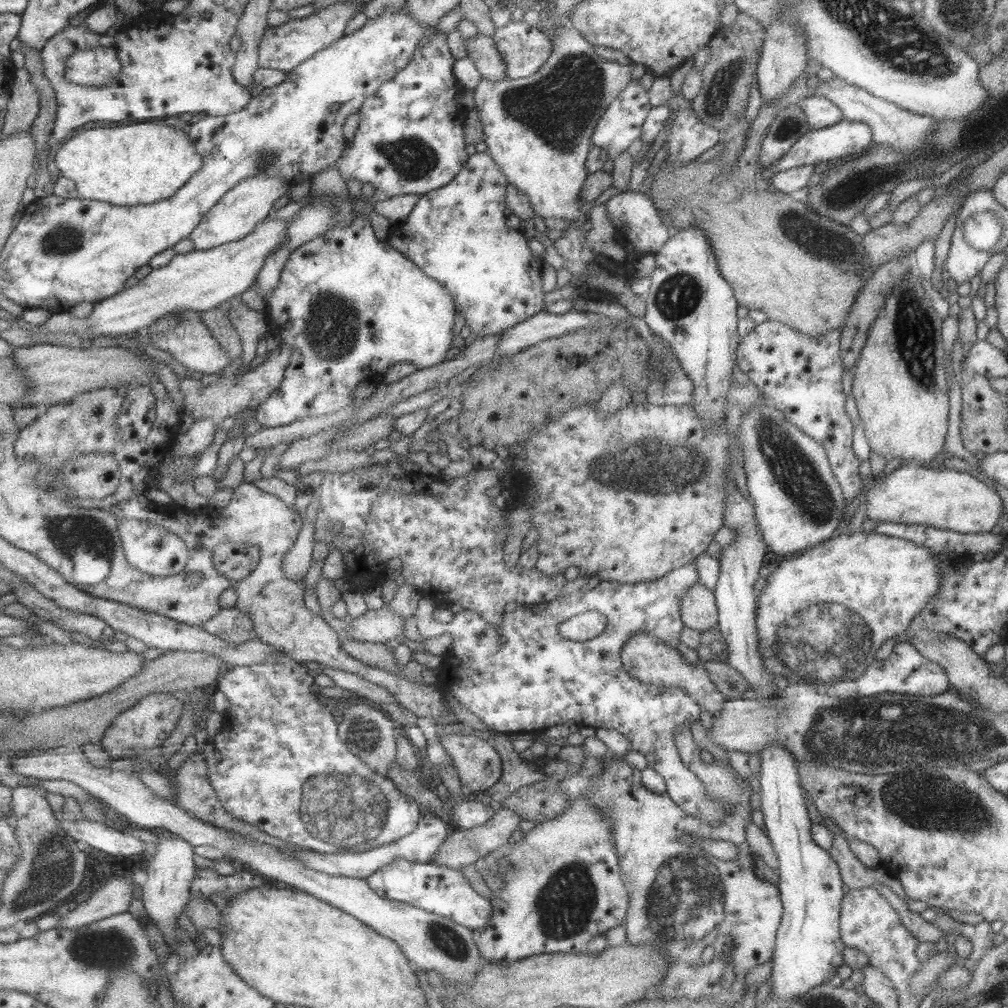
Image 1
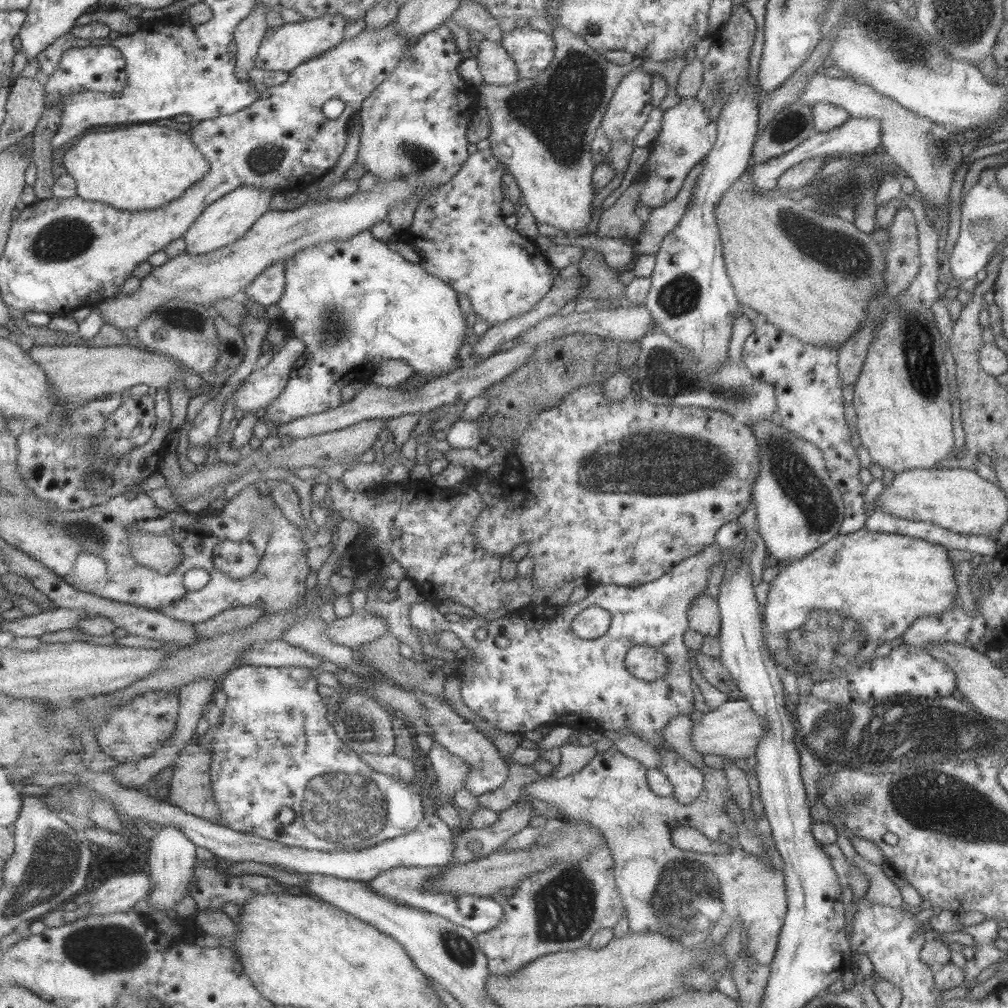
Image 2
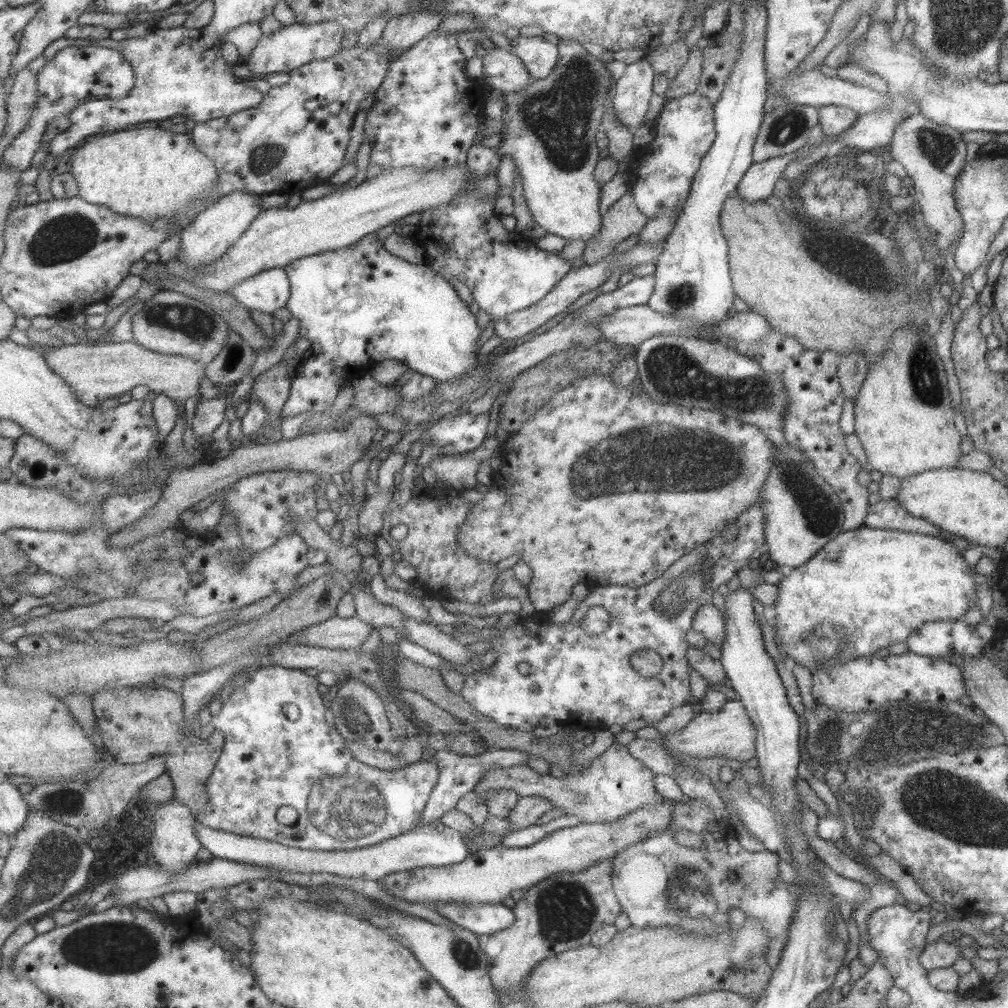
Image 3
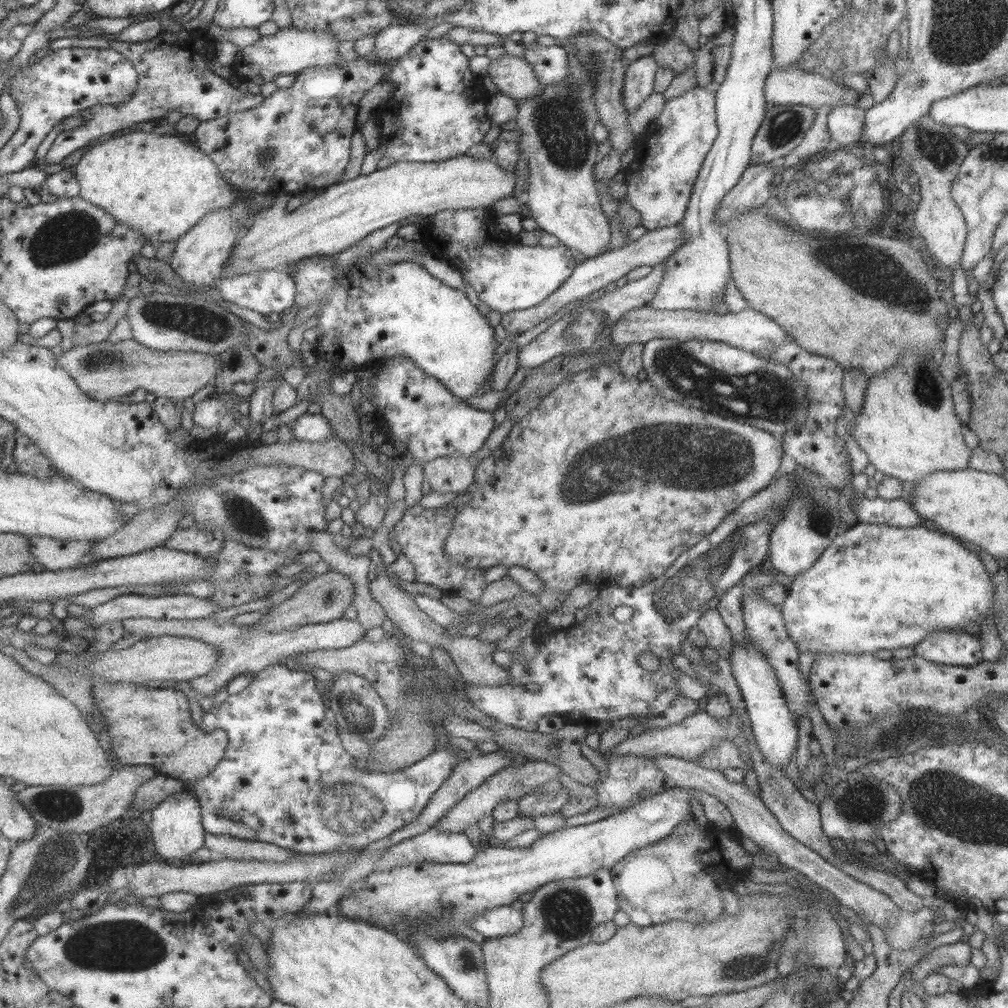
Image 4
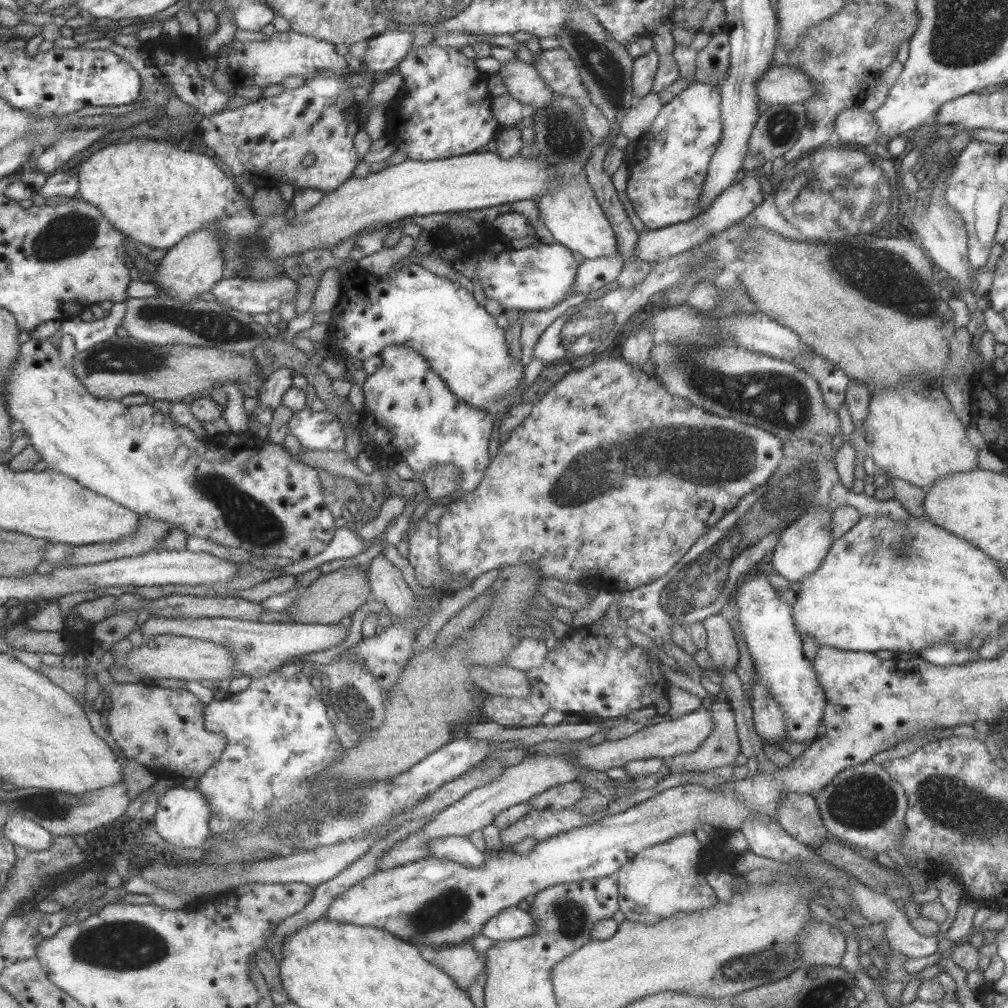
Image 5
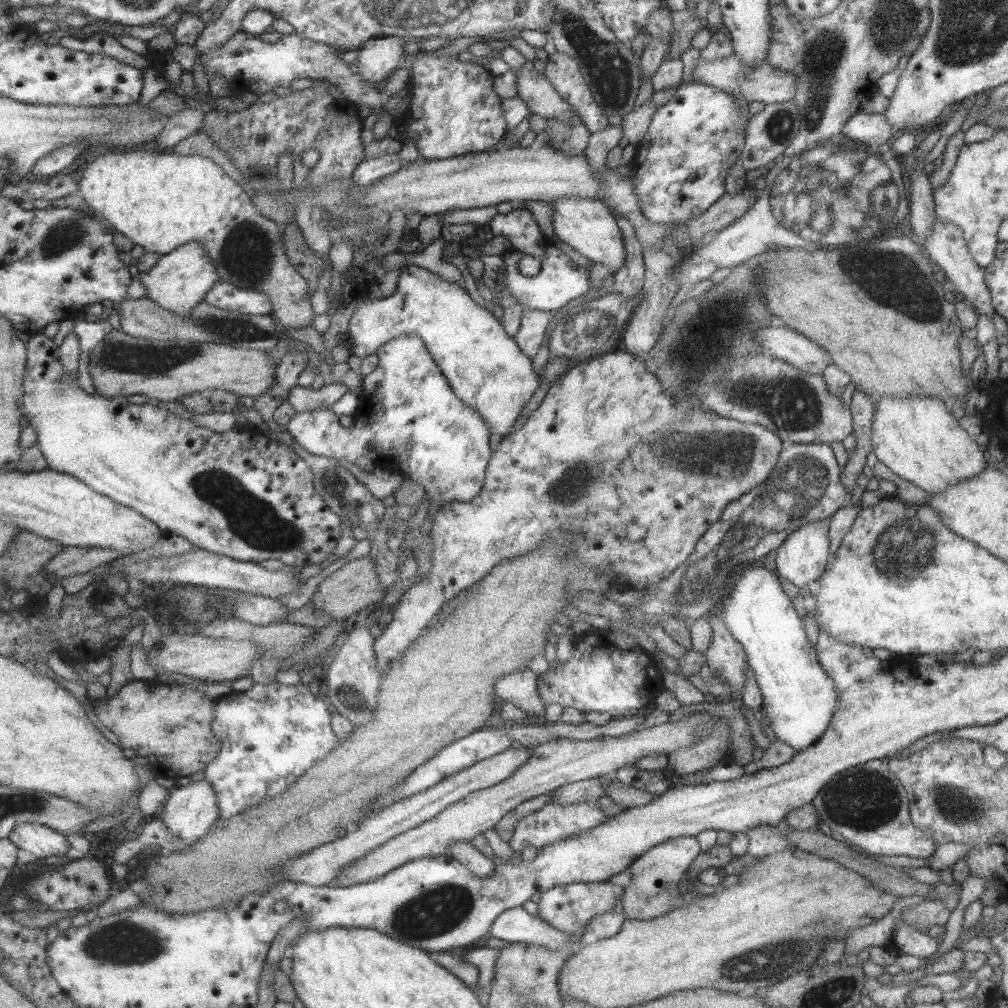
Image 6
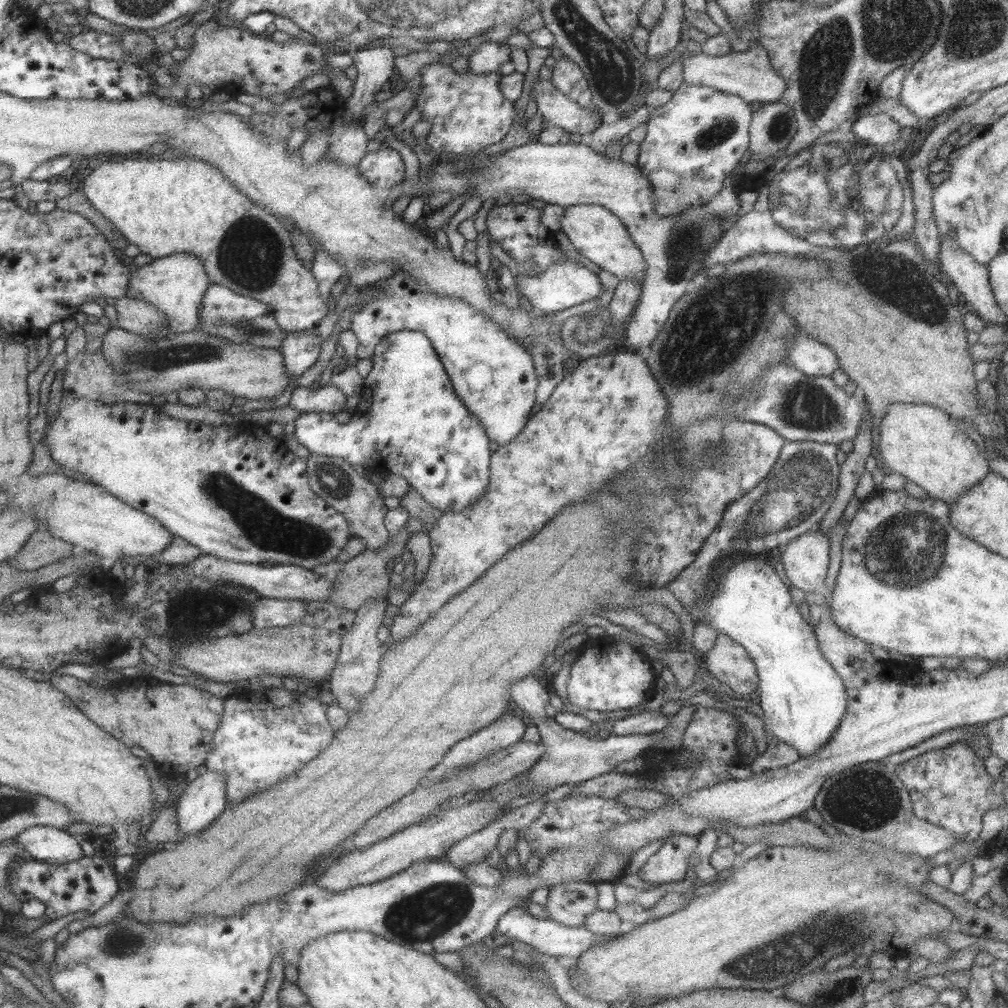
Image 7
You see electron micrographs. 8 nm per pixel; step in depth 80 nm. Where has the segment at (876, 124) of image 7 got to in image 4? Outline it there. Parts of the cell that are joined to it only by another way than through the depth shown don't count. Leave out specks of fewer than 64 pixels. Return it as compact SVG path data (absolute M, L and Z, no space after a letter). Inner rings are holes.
M835 105L827 113L829 137L846 147L859 143L865 110L853 105Z

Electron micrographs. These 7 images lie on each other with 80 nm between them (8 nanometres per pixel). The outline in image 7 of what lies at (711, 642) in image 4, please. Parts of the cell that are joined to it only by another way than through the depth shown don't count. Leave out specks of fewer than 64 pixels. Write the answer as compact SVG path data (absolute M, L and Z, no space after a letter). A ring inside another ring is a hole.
M716 633L716 639L713 646L701 655L704 669L717 680L720 684L732 693L736 699L748 699L749 693L756 690L758 676L755 665L745 649L734 640L726 637L724 634Z

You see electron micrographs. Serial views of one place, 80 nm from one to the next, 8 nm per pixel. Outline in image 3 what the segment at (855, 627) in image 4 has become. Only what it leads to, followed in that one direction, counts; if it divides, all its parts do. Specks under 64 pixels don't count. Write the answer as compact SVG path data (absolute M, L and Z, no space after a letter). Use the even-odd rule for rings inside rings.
M860 526L855 530L842 530L835 538L812 554L807 562L784 570L782 578L776 584L777 592L773 608L775 609L774 628L775 634L777 634L778 649L783 650L783 654L787 656L790 664L800 664L807 668L811 674L818 667L820 670L826 670L830 666L837 666L854 658L873 655L875 650L879 650L879 648L887 648L895 642L905 641L909 633L915 632L916 628L925 621L954 621L961 618L972 605L977 606L973 587L973 581L977 578L980 576L975 576L973 567L963 561L958 550L949 541L928 534L904 533L898 530L875 529L868 526Z

